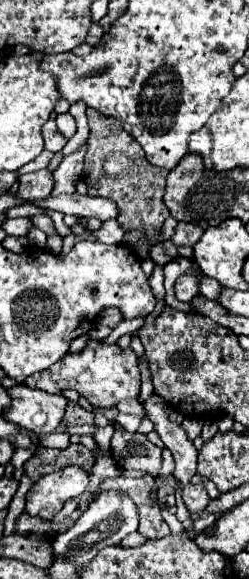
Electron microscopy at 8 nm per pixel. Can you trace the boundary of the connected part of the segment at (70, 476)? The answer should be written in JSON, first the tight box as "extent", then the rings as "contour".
{"extent":[25,466,89,520],"contour":[[[67,466],[57,472],[41,476],[27,492],[25,514],[51,520],[67,500],[85,492],[89,484],[89,472],[79,466]]]}

